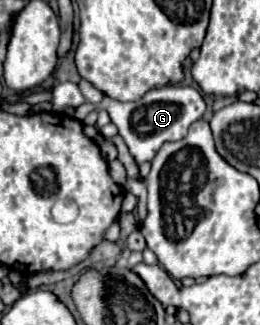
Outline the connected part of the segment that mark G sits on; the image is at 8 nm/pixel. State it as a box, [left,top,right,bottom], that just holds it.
[75,85,205,165]

